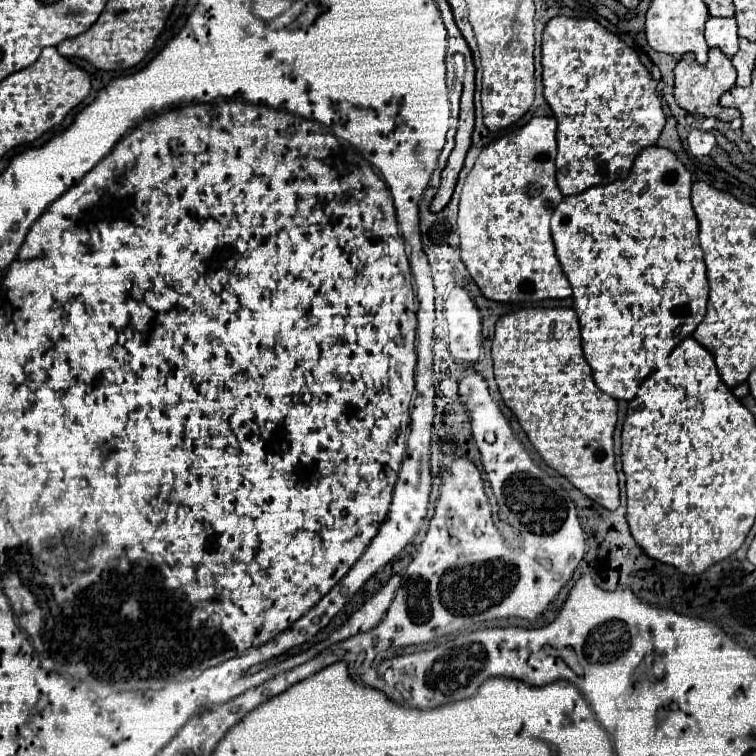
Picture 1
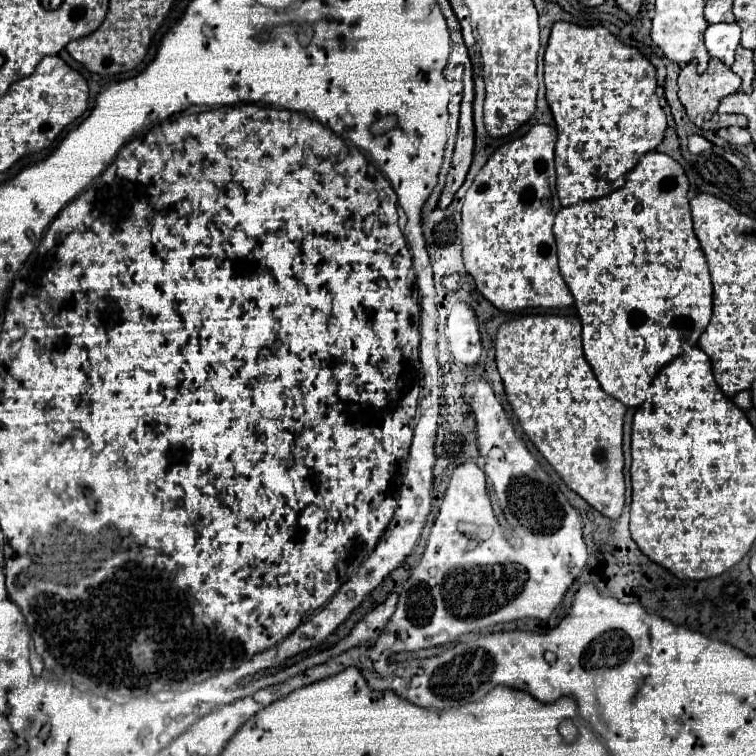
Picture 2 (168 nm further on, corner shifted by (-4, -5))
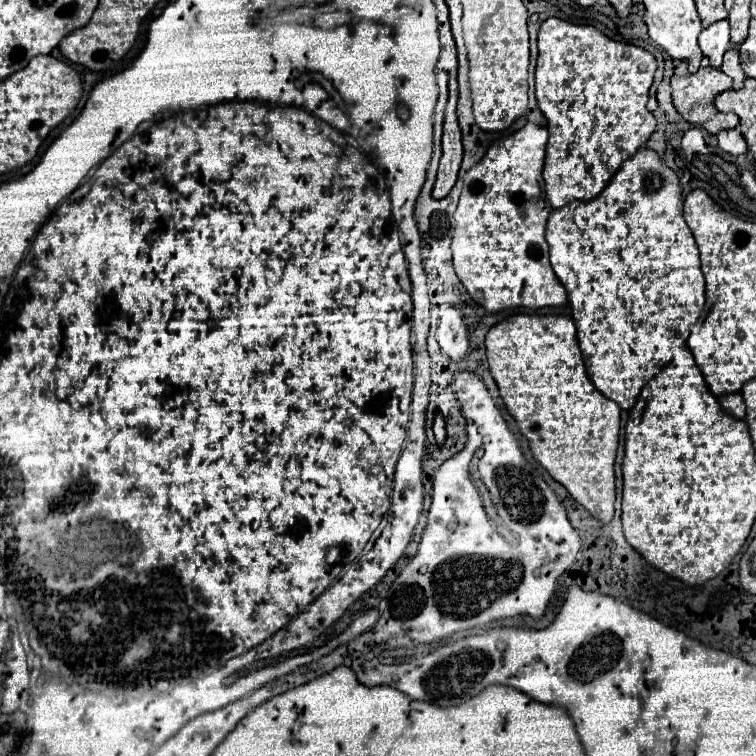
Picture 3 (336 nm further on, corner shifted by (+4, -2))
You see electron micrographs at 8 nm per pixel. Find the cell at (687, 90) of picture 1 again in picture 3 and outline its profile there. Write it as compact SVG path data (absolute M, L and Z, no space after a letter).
M706 58L702 60L702 66L700 66L700 70L696 74L690 74L686 70L686 62L680 62L674 68L674 76L672 76L672 100L674 100L676 110L682 114L684 120L688 120L694 126L706 128L706 132L710 132L710 134L718 134L722 130L738 126L738 116L736 114L722 114L714 106L714 98L720 92L726 92L730 88L732 88L732 78L726 76L724 72L720 72L718 68L712 68Z

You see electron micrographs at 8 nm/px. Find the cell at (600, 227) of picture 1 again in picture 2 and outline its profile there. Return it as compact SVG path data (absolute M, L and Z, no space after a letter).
M650 151L640 157L638 165L626 175L626 185L622 189L616 189L614 193L592 199L592 201L582 201L570 207L562 207L555 217L554 237L557 245L557 257L560 273L570 287L574 299L576 299L576 309L582 321L582 339L584 339L584 355L600 383L600 387L610 393L610 397L618 399L626 407L641 407L646 401L646 395L650 395L650 387L654 387L654 377L656 373L666 367L670 361L674 361L678 355L688 351L698 343L700 333L706 329L713 312L713 286L708 273L708 265L704 259L704 253L700 249L700 243L692 231L692 217L690 217L690 207L688 207L688 189L690 181L682 169L680 163L676 163L670 155L660 153L660 151Z

